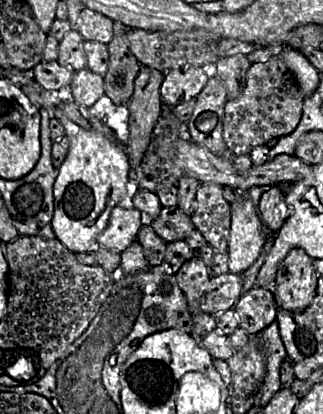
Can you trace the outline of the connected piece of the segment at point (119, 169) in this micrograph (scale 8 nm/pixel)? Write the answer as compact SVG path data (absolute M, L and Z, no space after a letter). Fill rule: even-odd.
M35 80L20 86L30 102L47 109L64 128L69 140L67 156L58 169L54 183L52 228L56 238L72 253L81 253L97 246L97 238L106 228L112 209L128 202L127 182L132 179L125 147L95 130L87 130L71 121L62 111L63 99L71 99L66 91L46 90Z

